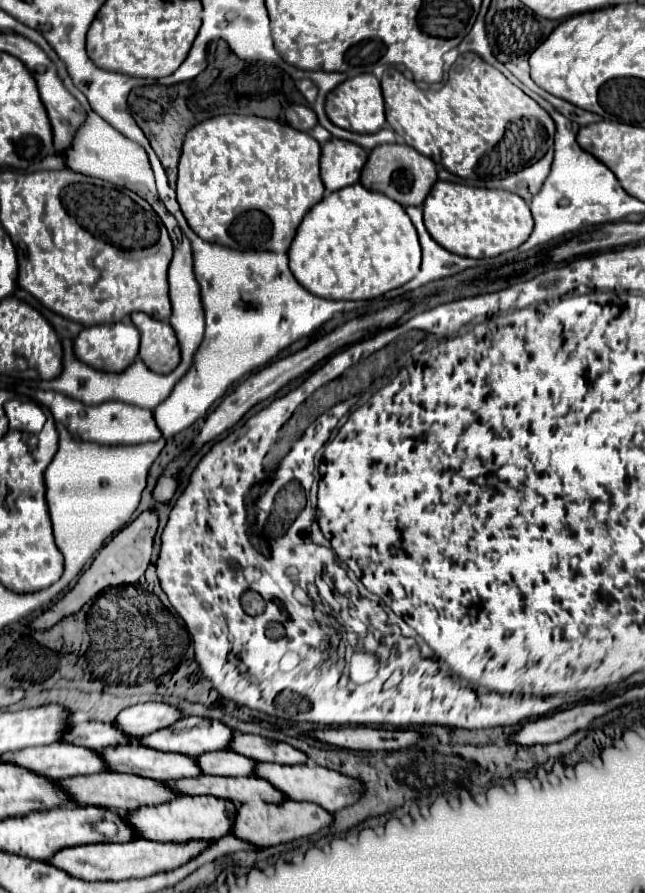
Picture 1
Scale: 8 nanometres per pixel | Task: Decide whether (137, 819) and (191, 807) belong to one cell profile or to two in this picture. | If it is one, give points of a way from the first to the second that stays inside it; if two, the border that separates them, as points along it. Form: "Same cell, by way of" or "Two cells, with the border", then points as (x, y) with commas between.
Same cell, by way of (152, 822)

